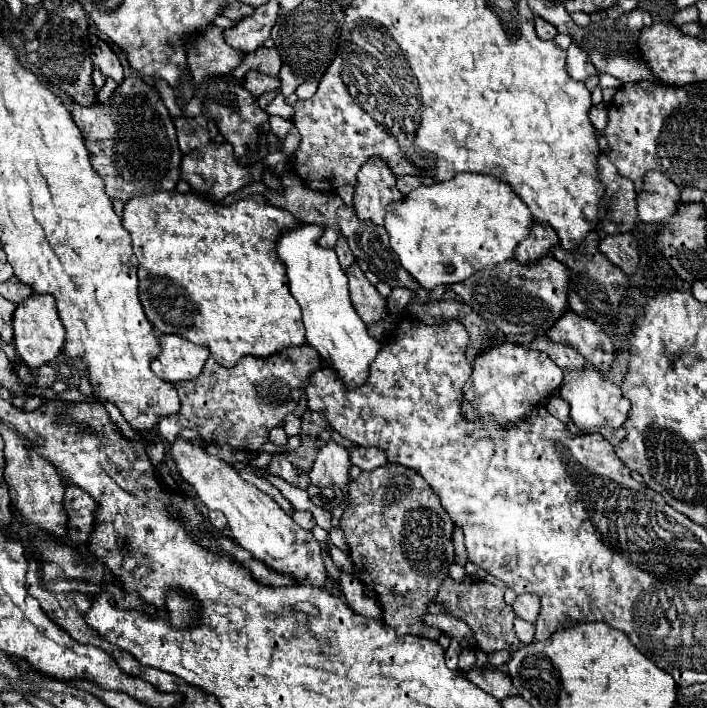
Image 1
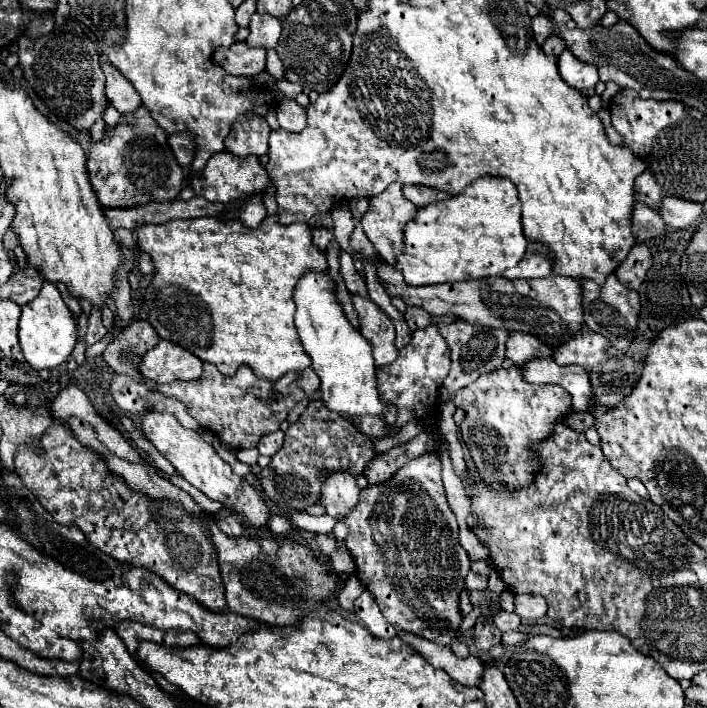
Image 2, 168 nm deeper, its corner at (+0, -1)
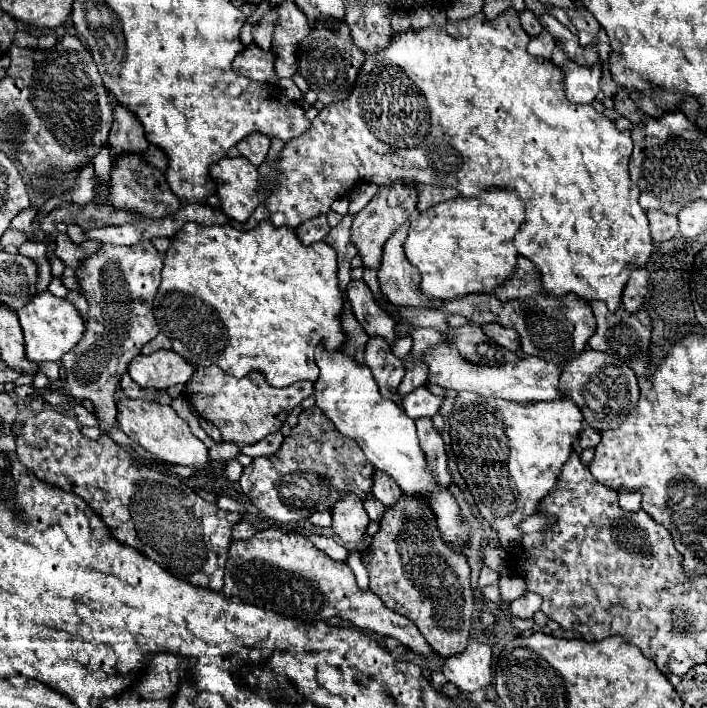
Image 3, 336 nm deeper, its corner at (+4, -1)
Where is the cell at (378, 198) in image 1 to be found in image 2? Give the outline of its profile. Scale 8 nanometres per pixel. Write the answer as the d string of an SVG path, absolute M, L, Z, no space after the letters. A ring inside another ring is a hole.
M393 183L389 185L389 189L385 189L385 193L379 193L375 197L371 197L371 207L369 211L365 213L365 217L361 219L361 227L365 231L365 235L369 237L369 241L373 243L373 247L377 249L377 253L389 263L389 265L397 265L397 257L401 253L401 247L403 247L403 231L405 231L405 225L417 215L417 207L407 201L403 197L403 185L401 183Z

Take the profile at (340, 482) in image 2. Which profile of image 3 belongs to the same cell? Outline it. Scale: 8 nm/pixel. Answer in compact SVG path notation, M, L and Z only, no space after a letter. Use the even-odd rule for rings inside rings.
M349 491L345 497L341 497L341 501L337 501L337 505L333 505L331 517L333 517L331 529L343 541L349 543L359 543L369 523L369 517L363 509L363 501L357 499L353 491Z

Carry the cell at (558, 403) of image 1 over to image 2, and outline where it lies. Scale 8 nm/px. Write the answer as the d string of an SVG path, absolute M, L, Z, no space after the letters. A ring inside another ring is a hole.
M571 411L567 417L565 417L565 425L571 427L573 431L579 431L579 433L585 433L589 427L595 425L595 417L593 413L577 413L577 411Z

